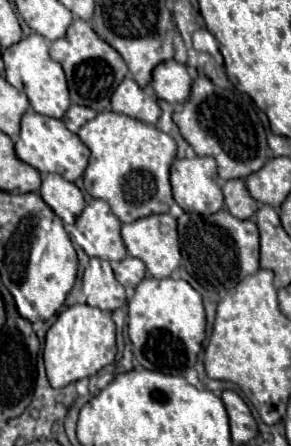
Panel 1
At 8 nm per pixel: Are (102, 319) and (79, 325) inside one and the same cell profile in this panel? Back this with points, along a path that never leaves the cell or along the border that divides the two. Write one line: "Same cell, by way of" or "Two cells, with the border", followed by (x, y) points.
Same cell, by way of (91, 321)

